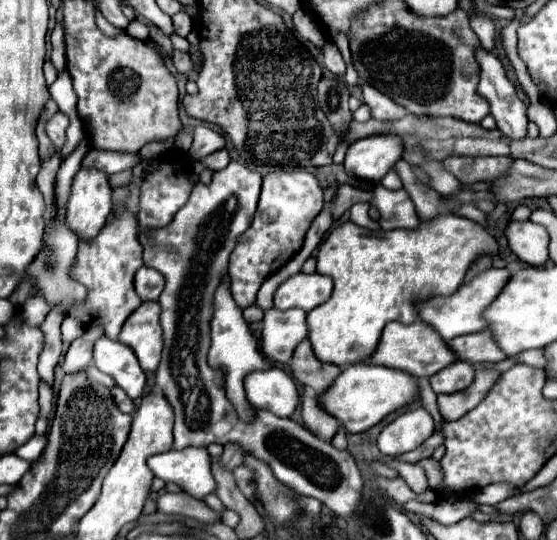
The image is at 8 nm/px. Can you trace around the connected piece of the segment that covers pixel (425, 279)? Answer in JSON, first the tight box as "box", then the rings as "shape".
{"box":[307,213,497,367],"shape":[[[453,213],[439,215],[431,221],[421,221],[415,229],[393,229],[393,231],[367,231],[355,227],[351,221],[337,225],[329,237],[319,245],[317,251],[317,273],[333,277],[333,295],[323,305],[307,313],[309,341],[319,361],[345,367],[351,363],[363,363],[371,359],[381,339],[381,331],[389,321],[413,323],[417,319],[419,301],[427,297],[451,295],[463,283],[469,265],[481,253],[497,253],[497,241],[485,233],[479,223]]]}

